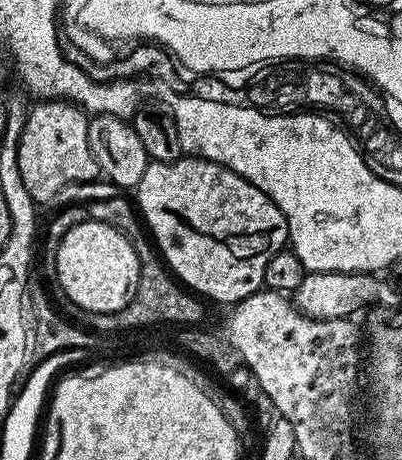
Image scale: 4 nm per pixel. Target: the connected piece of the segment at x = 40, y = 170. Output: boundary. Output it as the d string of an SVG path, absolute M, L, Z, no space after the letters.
M61 99L38 101L35 104L35 107L33 104L29 108L26 124L18 142L18 164L20 177L24 177L24 185L28 193L32 193L35 203L45 205L49 199L56 198L65 187L70 187L73 183L90 183L94 178L99 178L100 172L88 145L90 119L87 112Z

